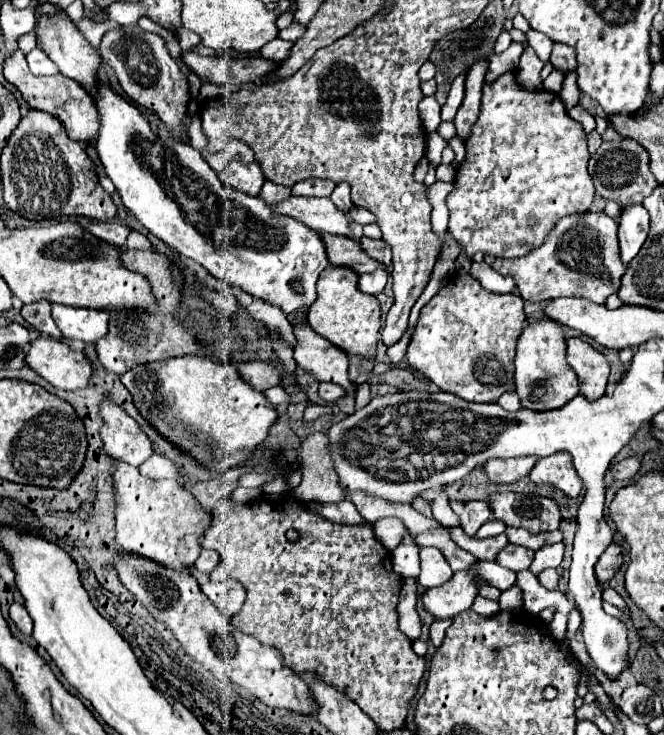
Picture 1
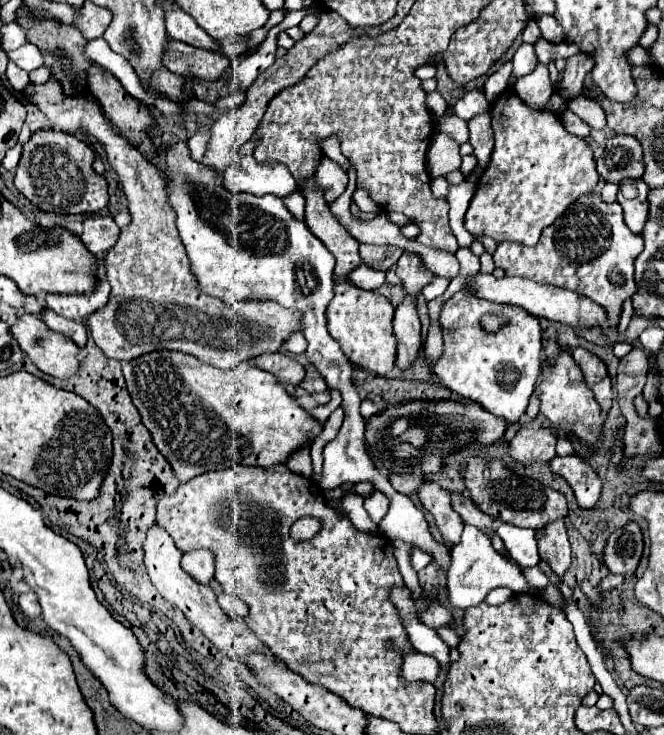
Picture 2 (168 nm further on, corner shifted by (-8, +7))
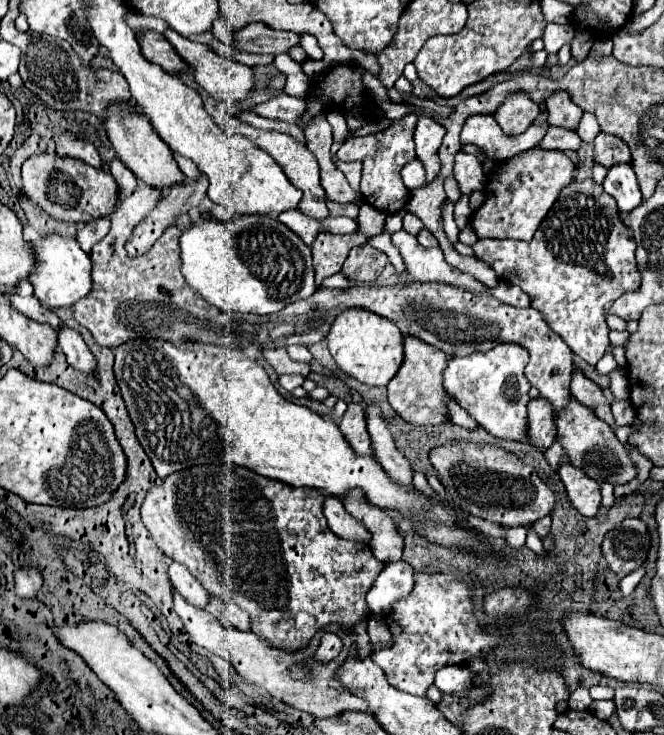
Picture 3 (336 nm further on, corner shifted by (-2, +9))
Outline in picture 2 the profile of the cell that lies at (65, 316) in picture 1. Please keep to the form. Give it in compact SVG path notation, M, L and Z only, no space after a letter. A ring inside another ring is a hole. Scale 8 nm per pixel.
M98 276L96 290L92 290L92 294L46 294L46 306L64 318L80 322L92 312L106 306L108 294L110 284L106 276Z

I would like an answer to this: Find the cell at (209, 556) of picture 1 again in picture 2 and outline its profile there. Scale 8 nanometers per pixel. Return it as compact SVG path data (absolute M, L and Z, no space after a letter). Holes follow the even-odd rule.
M192 550L182 556L184 570L200 584L208 586L214 576L214 556L210 550Z

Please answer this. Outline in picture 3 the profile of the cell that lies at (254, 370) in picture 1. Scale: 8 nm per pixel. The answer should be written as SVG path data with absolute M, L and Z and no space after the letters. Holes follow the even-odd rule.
M284 348L264 350L262 354L264 354L266 362L276 370L276 374L302 374L302 376L308 376L308 372L310 372L308 364L294 362Z

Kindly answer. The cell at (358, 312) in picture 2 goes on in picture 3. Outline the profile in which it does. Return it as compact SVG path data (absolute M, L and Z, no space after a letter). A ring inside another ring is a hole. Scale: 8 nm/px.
M346 308L340 312L326 336L336 364L356 380L370 386L386 386L402 364L402 332L384 316L374 316L366 308Z

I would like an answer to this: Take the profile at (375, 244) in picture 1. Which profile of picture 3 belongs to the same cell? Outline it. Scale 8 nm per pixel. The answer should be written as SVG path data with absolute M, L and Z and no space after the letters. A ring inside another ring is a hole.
M370 244L356 246L350 250L342 272L358 282L374 282L384 266L388 264L388 256Z

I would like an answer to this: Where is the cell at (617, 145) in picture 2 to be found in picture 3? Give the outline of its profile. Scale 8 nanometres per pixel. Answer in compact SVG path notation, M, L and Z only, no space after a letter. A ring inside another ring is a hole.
M600 132L594 140L594 156L598 164L602 164L606 170L610 170L616 164L630 164L632 156L630 150L626 148L626 142L620 140L618 136Z

